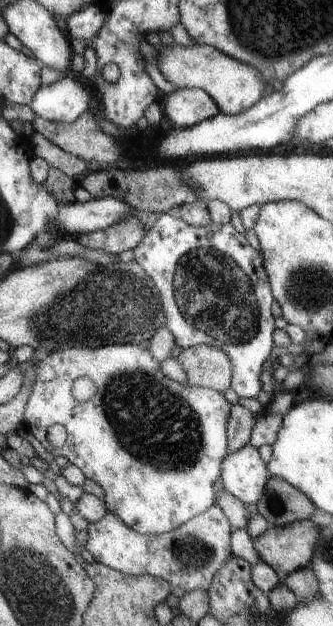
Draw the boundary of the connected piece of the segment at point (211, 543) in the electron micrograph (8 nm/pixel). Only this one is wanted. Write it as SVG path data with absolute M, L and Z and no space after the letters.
M214 504L175 530L163 534L133 532L108 510L97 522L88 523L85 531L88 534L85 547L94 562L132 577L149 575L158 578L183 593L206 591L213 575L233 556L230 550L232 530L220 508Z

